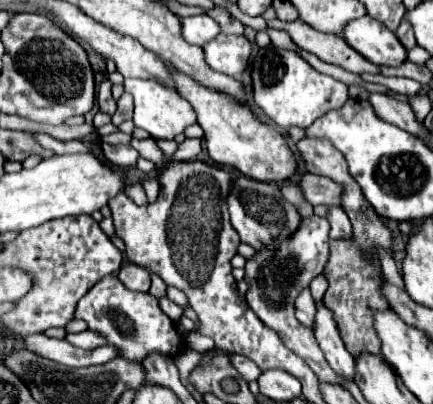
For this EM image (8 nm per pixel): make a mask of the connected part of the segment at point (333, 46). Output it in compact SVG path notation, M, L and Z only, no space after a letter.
M276 17L276 19L268 21L268 27L286 31L298 47L318 55L326 63L340 65L352 73L378 73L378 67L374 63L370 63L368 59L364 59L360 53L356 53L340 35L320 33L320 31L312 29L308 23L298 21L298 19L282 21Z

